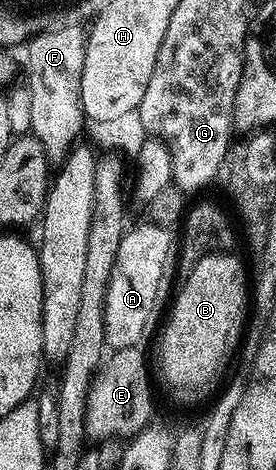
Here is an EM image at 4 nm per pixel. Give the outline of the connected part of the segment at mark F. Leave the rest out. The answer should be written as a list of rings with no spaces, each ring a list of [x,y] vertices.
[[[65,25],[65,33],[54,33],[52,29],[47,29],[45,31],[45,37],[39,37],[37,35],[37,41],[33,43],[31,51],[28,51],[26,47],[22,46],[19,51],[20,58],[25,61],[25,75],[29,80],[27,80],[27,86],[29,88],[29,96],[31,97],[31,125],[29,130],[36,139],[41,142],[43,149],[45,150],[45,156],[51,161],[61,161],[64,160],[65,156],[68,154],[70,147],[74,144],[73,138],[81,131],[81,126],[87,123],[85,118],[85,112],[81,110],[81,100],[79,98],[79,84],[81,81],[81,70],[83,69],[83,61],[85,60],[85,40],[87,38],[86,32],[82,30],[80,26],[73,25],[73,33],[67,33],[67,25]]]

